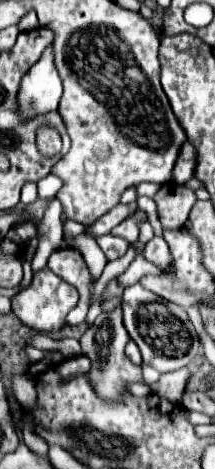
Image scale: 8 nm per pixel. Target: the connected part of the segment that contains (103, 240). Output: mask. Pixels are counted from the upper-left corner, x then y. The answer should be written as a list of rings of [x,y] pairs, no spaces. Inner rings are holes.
[[[105,234],[105,236],[97,236],[97,244],[99,248],[103,250],[103,254],[107,256],[107,260],[117,260],[121,254],[127,252],[129,248],[129,242],[119,238],[119,236],[113,236],[113,234]]]

